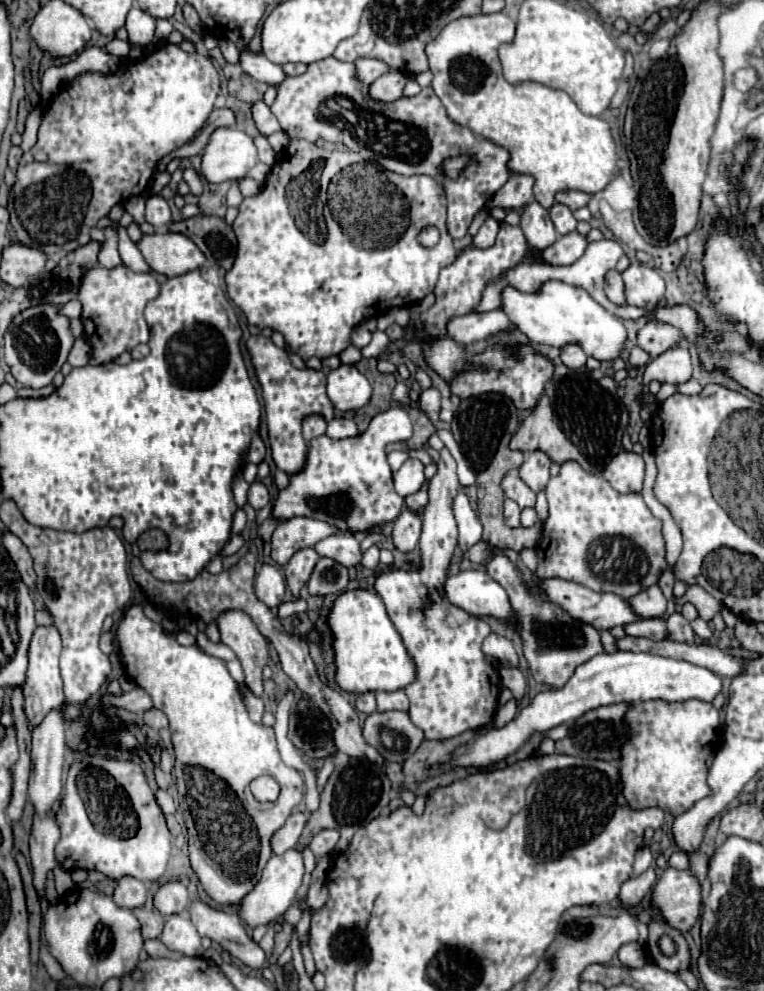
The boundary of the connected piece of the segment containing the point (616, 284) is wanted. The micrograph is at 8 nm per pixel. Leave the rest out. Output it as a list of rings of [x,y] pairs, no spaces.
[[[617,269],[607,271],[605,275],[605,293],[607,297],[617,303],[617,305],[625,305],[625,293],[623,293],[623,279],[621,273]]]

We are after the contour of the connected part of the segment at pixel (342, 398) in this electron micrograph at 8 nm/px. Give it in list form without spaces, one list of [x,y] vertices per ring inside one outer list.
[[[339,365],[327,375],[327,395],[335,409],[357,411],[369,403],[371,385],[353,365]]]

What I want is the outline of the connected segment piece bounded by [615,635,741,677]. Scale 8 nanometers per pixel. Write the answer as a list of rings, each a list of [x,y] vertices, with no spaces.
[[[621,637],[615,639],[617,649],[621,651],[647,651],[653,655],[661,655],[661,657],[671,657],[671,659],[681,659],[705,669],[711,669],[717,675],[723,677],[735,677],[741,673],[741,661],[725,655],[721,649],[711,647],[711,645],[687,645],[687,643],[675,643],[675,641],[653,641],[647,637]]]

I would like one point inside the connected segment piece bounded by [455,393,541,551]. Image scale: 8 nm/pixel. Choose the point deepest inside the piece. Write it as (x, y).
(486, 422)

